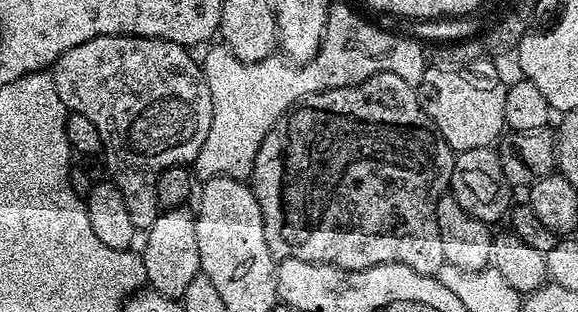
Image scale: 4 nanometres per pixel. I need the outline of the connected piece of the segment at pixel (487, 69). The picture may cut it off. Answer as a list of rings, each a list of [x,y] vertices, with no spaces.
[[[488,60],[459,68],[441,68],[432,64],[425,69],[418,83],[420,103],[426,116],[430,116],[453,152],[492,146],[505,133],[508,86],[492,66],[495,65]]]

